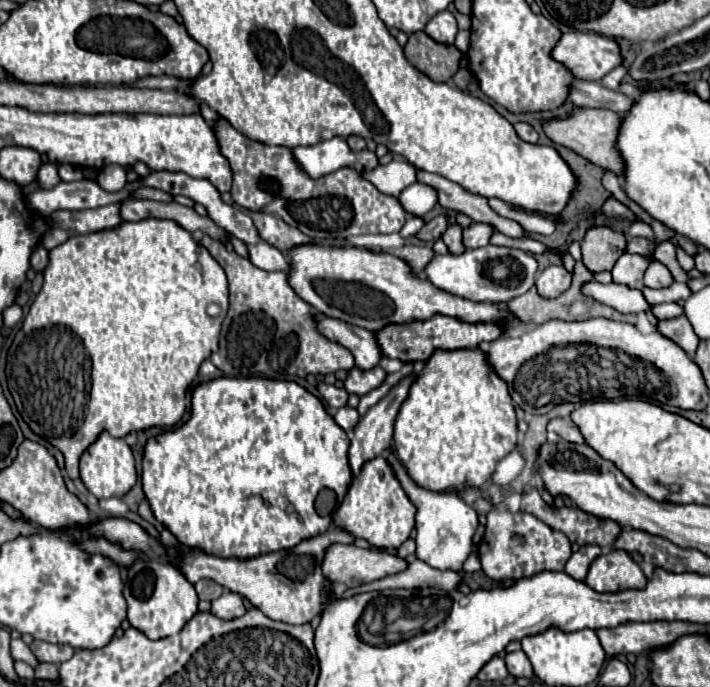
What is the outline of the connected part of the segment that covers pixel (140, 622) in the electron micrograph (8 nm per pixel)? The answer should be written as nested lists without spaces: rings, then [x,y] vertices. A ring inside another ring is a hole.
[[[138,556],[128,568],[124,598],[128,604],[128,622],[152,640],[178,634],[198,612],[196,590],[182,572],[164,560],[150,560],[146,556]]]

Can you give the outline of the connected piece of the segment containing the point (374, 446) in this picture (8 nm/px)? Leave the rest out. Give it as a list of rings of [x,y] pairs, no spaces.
[[[414,376],[404,378],[398,386],[394,386],[388,396],[382,398],[376,406],[372,406],[354,428],[354,436],[348,450],[348,461],[354,477],[358,476],[364,462],[384,454],[392,444],[394,420],[400,410],[400,404],[408,396],[412,380]]]

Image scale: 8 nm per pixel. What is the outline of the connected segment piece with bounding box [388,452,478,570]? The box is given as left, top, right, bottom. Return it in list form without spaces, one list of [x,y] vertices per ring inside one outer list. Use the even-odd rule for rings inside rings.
[[[388,452],[388,462],[392,464],[402,488],[406,490],[406,494],[410,496],[410,500],[418,508],[418,512],[416,512],[416,530],[418,530],[418,534],[416,534],[416,556],[420,560],[424,560],[426,564],[430,564],[432,568],[438,568],[438,570],[462,570],[464,560],[474,550],[472,536],[474,536],[476,526],[478,526],[478,514],[474,512],[474,508],[468,506],[466,502],[462,502],[452,492],[432,492],[432,490],[424,490],[424,488],[416,486],[406,476],[398,458],[390,452]]]

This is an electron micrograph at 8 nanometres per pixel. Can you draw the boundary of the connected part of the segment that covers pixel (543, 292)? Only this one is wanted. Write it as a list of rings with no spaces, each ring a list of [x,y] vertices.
[[[548,266],[544,272],[540,272],[536,280],[538,294],[544,298],[556,298],[564,294],[572,284],[572,274],[564,266]]]

